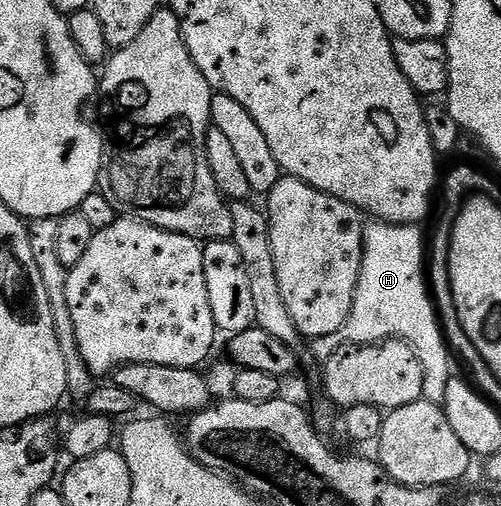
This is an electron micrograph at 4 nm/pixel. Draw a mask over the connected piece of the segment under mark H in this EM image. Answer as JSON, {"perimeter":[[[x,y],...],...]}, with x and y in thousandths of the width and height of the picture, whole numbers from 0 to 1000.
{"perimeter":[[[749,433],[729,443],[723,528],[699,623],[673,658],[629,668],[621,682],[633,715],[645,717],[689,682],[725,686],[762,674],[806,674],[842,717],[844,791],[878,800],[890,765],[906,749],[904,708],[850,553],[850,468],[838,457],[838,445],[776,445]]]}

